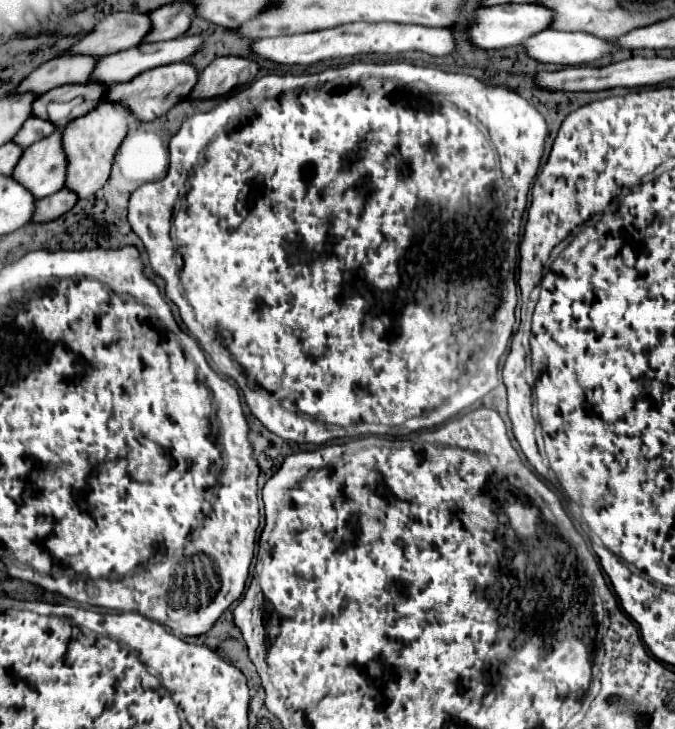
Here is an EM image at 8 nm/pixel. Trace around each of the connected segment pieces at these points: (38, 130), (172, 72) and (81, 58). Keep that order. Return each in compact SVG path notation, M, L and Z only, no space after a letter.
M29 117L25 121L25 127L21 127L19 135L13 139L15 143L19 143L21 147L29 147L35 141L41 141L43 137L51 135L55 131L55 125L51 121L39 119L39 117Z
M171 63L171 65L163 65L157 67L153 71L145 71L141 75L137 75L137 79L131 79L129 83L117 83L109 87L109 101L123 101L129 105L129 109L133 111L135 119L141 121L153 121L161 115L165 115L175 103L179 103L179 99L187 99L195 87L195 83L199 81L201 71L195 69L191 63Z
M63 55L63 57L59 57L59 59L47 61L47 63L43 63L39 69L35 69L35 71L17 87L17 91L25 91L25 87L29 87L29 91L37 91L37 95L41 95L41 93L51 91L53 87L67 85L67 83L89 83L91 77L93 77L95 67L97 67L97 63L99 63L97 59L101 59L101 57L95 57L95 55Z

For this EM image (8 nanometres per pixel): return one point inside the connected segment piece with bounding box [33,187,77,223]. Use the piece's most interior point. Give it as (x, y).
(54, 206)

